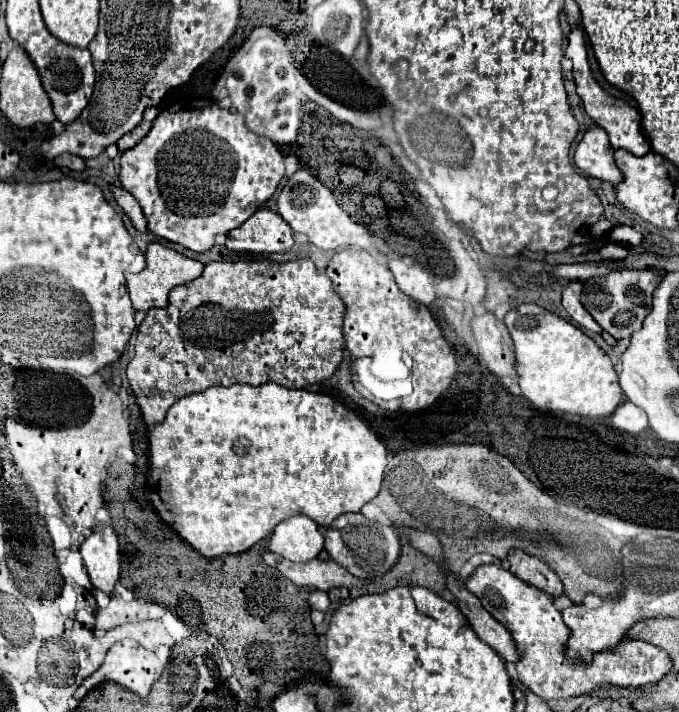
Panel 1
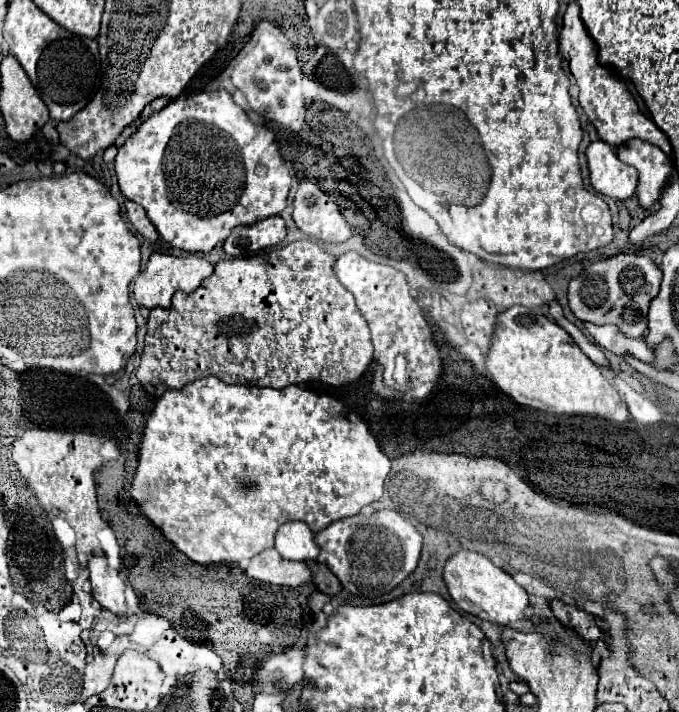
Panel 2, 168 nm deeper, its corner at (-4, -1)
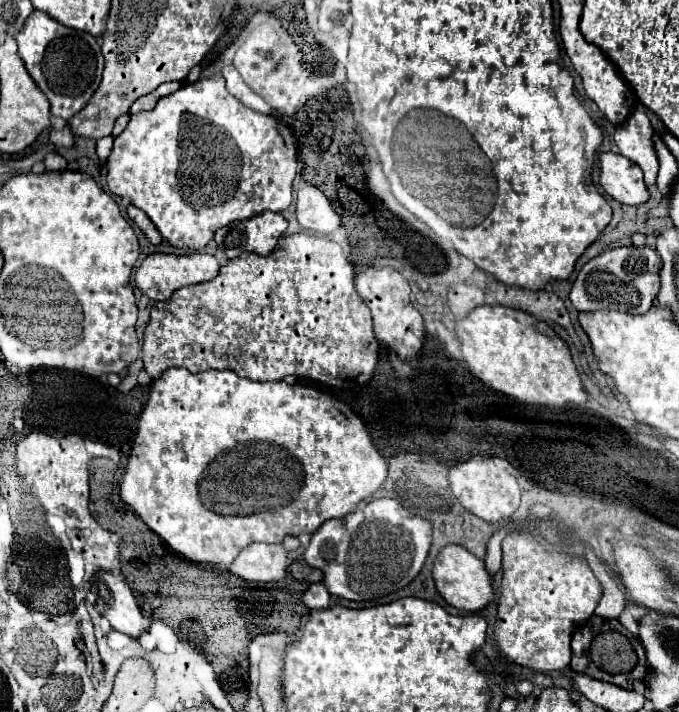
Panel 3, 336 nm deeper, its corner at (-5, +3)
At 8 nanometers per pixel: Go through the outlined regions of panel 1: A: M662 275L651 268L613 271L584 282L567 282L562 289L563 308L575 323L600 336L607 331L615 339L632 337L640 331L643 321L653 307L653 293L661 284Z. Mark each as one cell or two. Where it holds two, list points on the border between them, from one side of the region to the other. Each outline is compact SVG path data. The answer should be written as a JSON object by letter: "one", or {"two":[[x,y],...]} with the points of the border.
{"A":{"two":[[583,282],[579,300],[602,330]]}}

